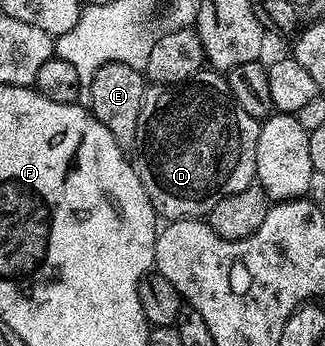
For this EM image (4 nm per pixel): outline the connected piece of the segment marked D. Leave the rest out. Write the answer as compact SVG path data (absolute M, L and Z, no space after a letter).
M203 68L191 78L170 86L148 85L141 116L137 116L135 141L139 155L134 155L133 165L156 215L163 220L202 219L217 200L249 188L256 181L259 128L257 119L233 100L226 77L214 69Z

